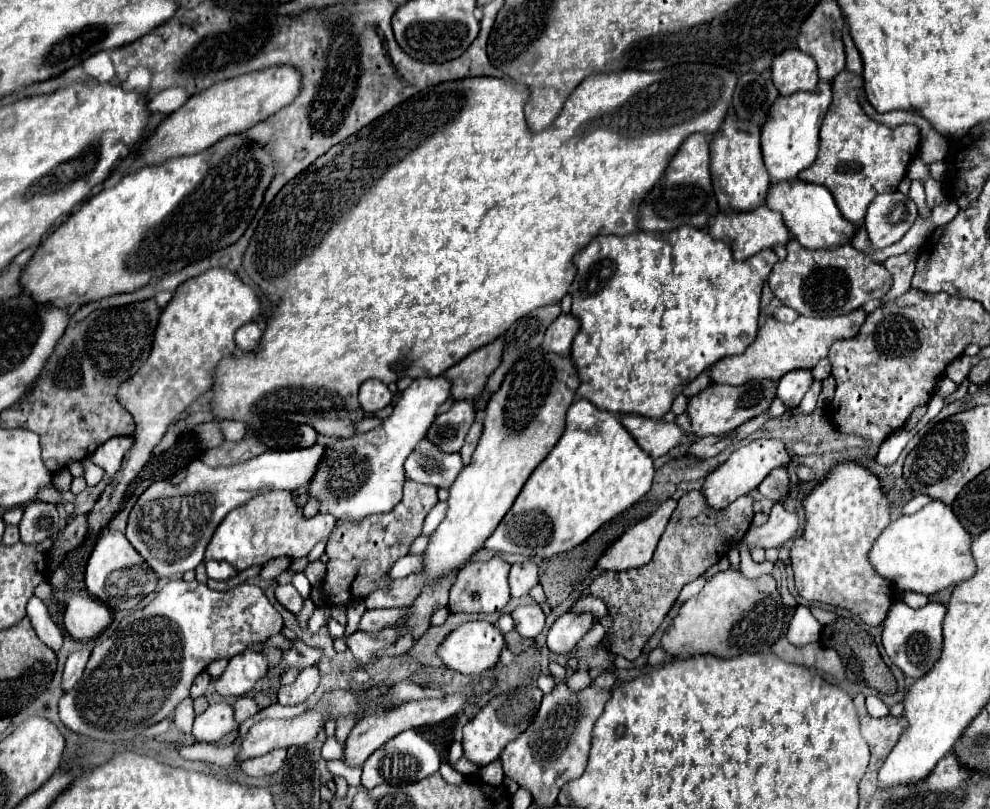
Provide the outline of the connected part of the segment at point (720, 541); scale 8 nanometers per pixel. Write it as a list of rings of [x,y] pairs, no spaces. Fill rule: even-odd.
[[[702,491],[684,493],[648,565],[628,569],[626,573],[606,571],[590,583],[588,595],[598,597],[606,603],[608,617],[612,623],[598,647],[630,661],[636,659],[644,643],[658,629],[664,615],[678,599],[680,589],[696,577],[704,575],[708,567],[718,563],[724,557],[724,553],[730,551],[730,547],[742,541],[742,537],[752,525],[752,505],[754,499],[750,495],[744,495],[730,503],[726,509],[712,509],[706,503]]]

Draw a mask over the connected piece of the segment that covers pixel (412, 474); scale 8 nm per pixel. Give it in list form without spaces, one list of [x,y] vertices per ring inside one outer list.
[[[422,439],[404,463],[408,479],[442,489],[450,489],[462,467],[458,453],[442,453],[428,439]]]

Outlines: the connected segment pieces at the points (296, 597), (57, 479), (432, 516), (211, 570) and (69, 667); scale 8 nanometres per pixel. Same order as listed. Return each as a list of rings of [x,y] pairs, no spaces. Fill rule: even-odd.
[[[286,583],[286,585],[280,585],[276,589],[276,599],[292,613],[300,613],[302,607],[304,607],[304,599],[300,597],[300,593],[296,591],[296,587],[292,583]]]
[[[62,469],[55,476],[53,475],[52,482],[57,488],[68,491],[70,490],[72,476],[67,469]]]
[[[438,503],[438,505],[426,515],[422,535],[430,535],[430,533],[440,525],[440,521],[444,519],[444,515],[446,515],[446,503]]]
[[[206,561],[206,573],[210,579],[226,581],[236,575],[236,569],[232,565],[228,565],[226,561]]]
[[[84,647],[80,651],[74,651],[68,657],[66,667],[64,667],[64,675],[62,675],[62,687],[64,687],[64,691],[70,691],[80,681],[82,673],[84,673],[84,667],[86,667],[86,663],[90,659],[90,653],[92,653],[92,649]]]

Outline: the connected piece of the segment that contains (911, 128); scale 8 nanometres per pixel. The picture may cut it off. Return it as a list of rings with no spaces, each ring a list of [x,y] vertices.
[[[842,71],[834,77],[834,81],[832,81],[834,97],[832,97],[830,109],[824,117],[824,123],[820,127],[820,153],[818,153],[816,161],[798,175],[800,181],[804,181],[804,183],[816,183],[816,185],[828,187],[836,199],[840,213],[852,223],[864,221],[866,209],[876,195],[894,193],[898,189],[898,183],[904,179],[906,169],[908,169],[910,161],[914,159],[912,153],[918,153],[918,147],[920,147],[920,129],[916,125],[900,125],[900,127],[890,129],[890,127],[884,127],[884,125],[872,121],[858,103],[860,89],[862,89],[862,77],[856,73]]]

